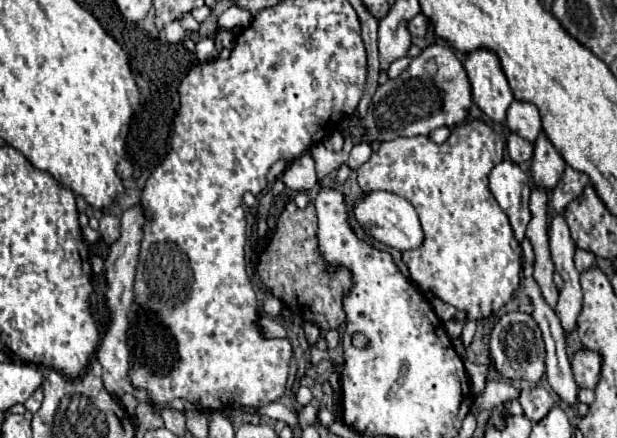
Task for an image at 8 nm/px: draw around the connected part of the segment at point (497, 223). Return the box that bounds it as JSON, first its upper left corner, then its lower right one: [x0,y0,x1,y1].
[358,119,522,319]

